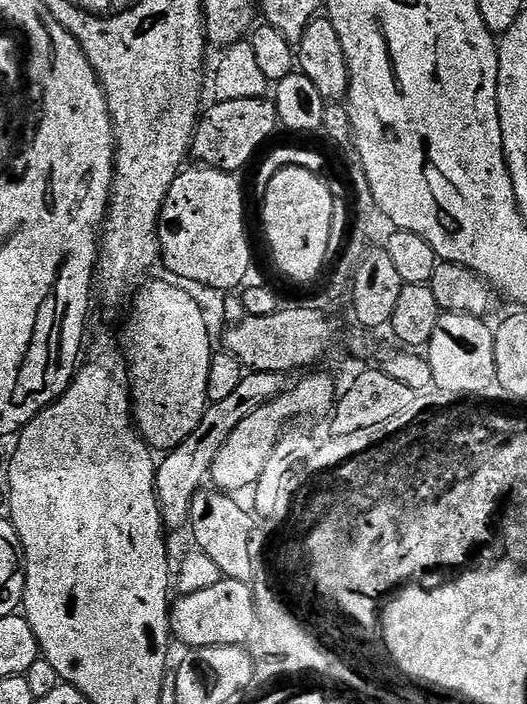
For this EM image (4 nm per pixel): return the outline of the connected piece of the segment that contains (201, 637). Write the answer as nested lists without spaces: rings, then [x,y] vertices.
[[[221,578],[216,585],[196,593],[181,595],[171,605],[172,635],[185,644],[185,649],[247,645],[257,631],[258,605],[252,597],[253,585]]]

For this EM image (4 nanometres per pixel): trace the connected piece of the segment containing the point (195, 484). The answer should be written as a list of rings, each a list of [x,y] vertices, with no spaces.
[[[249,371],[238,382],[238,386],[222,402],[211,402],[204,409],[198,426],[194,426],[191,434],[176,448],[167,453],[165,460],[159,461],[156,469],[156,494],[160,498],[160,506],[164,514],[165,525],[169,529],[185,523],[190,512],[190,497],[197,490],[205,487],[206,481],[212,475],[214,458],[218,458],[218,450],[226,446],[226,438],[234,434],[238,422],[250,418],[254,410],[266,406],[274,398],[278,398],[286,390],[285,373],[283,372],[254,372]]]

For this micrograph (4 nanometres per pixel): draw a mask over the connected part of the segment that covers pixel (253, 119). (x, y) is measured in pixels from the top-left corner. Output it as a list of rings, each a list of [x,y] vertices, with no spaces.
[[[271,99],[222,100],[213,103],[213,108],[203,113],[192,139],[193,157],[197,156],[201,165],[220,168],[224,172],[239,173],[252,159],[257,159],[256,151],[275,134],[278,129],[276,105]]]

